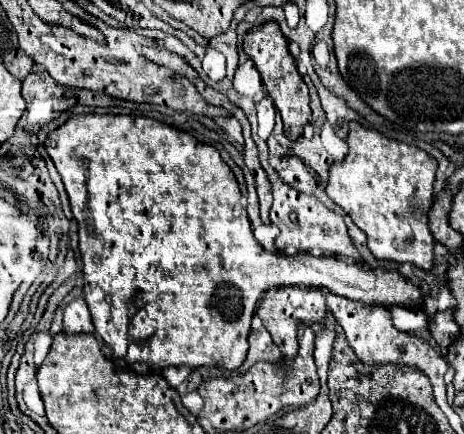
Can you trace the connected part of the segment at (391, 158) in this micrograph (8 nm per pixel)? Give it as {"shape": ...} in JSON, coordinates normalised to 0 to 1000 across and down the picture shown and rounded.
{"shape":[[[754,281],[754,304],[746,318],[750,355],[737,373],[711,382],[711,410],[703,424],[703,447],[759,502],[759,512],[789,539],[797,581],[819,599],[849,604],[884,604],[909,622],[931,618],[931,571],[935,544],[922,530],[922,484],[935,465],[935,406],[940,406],[940,369],[914,346],[841,323],[815,300],[784,295],[772,281]]]}

